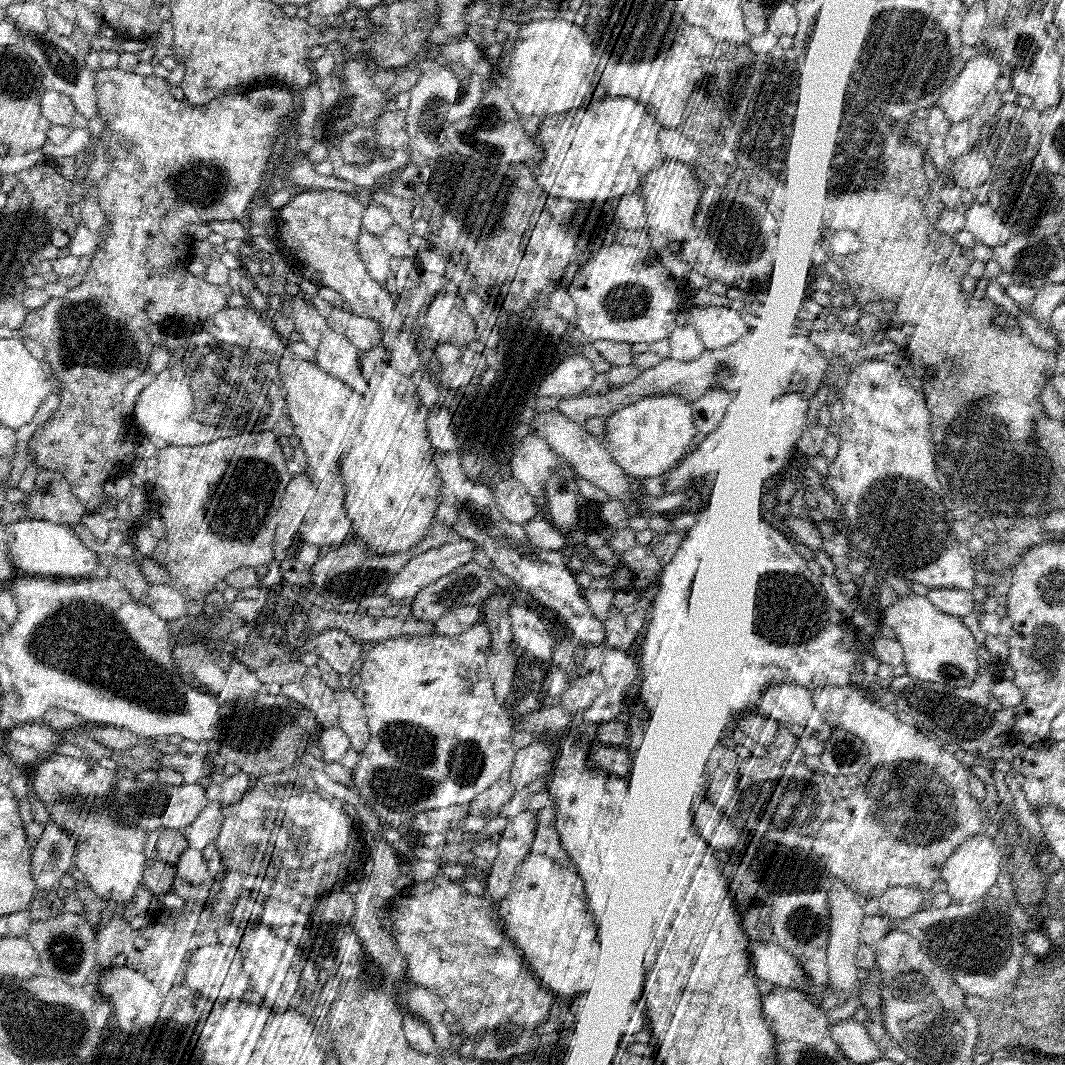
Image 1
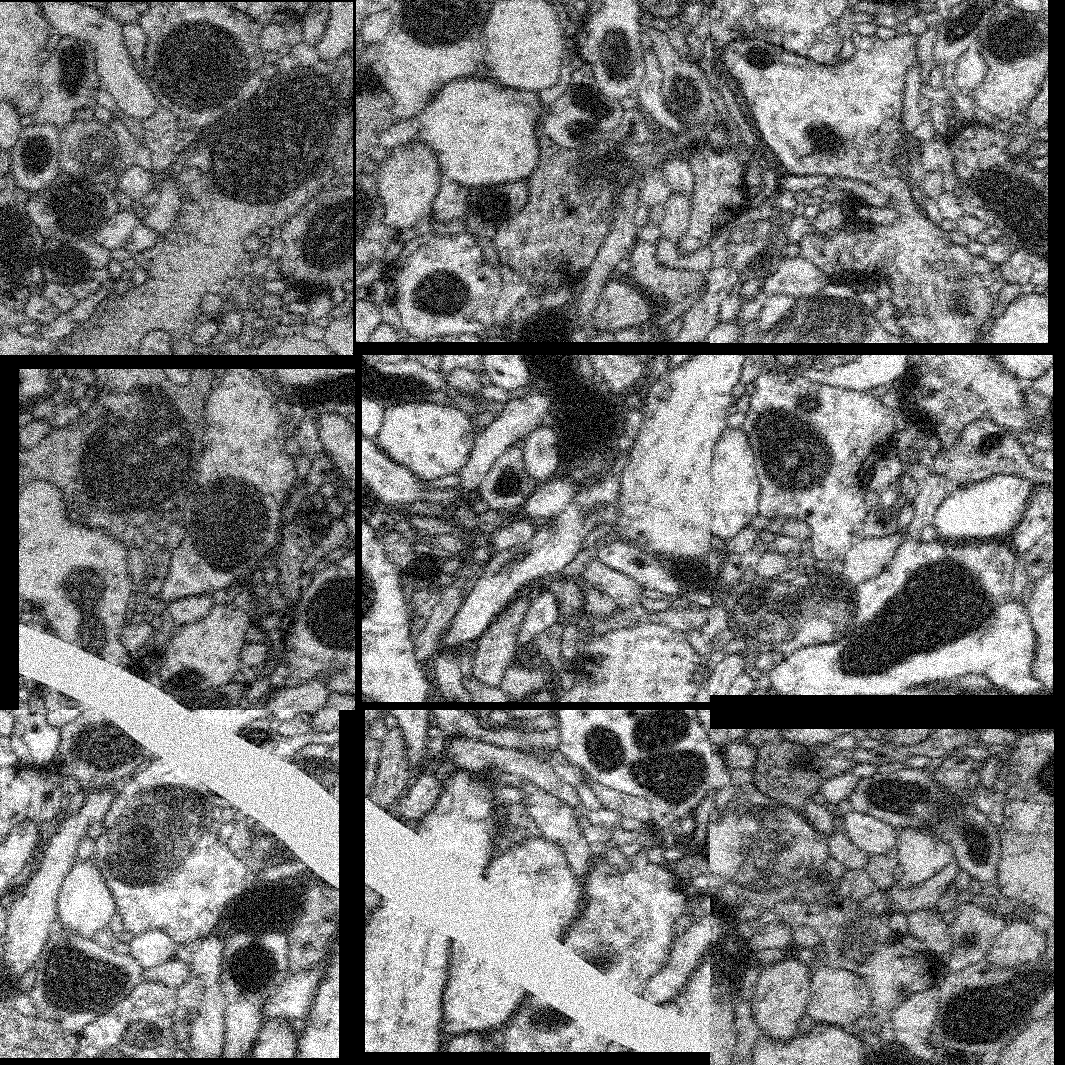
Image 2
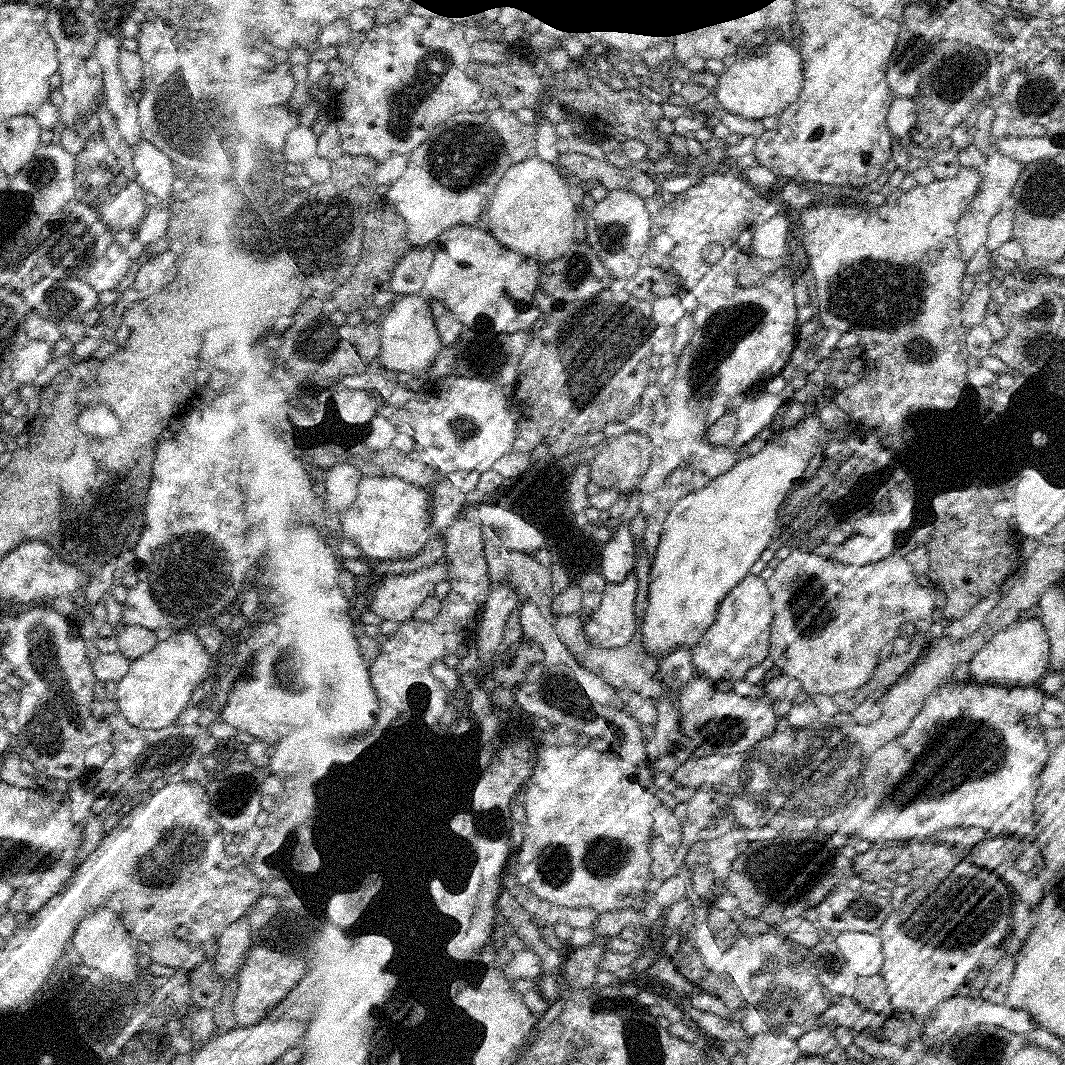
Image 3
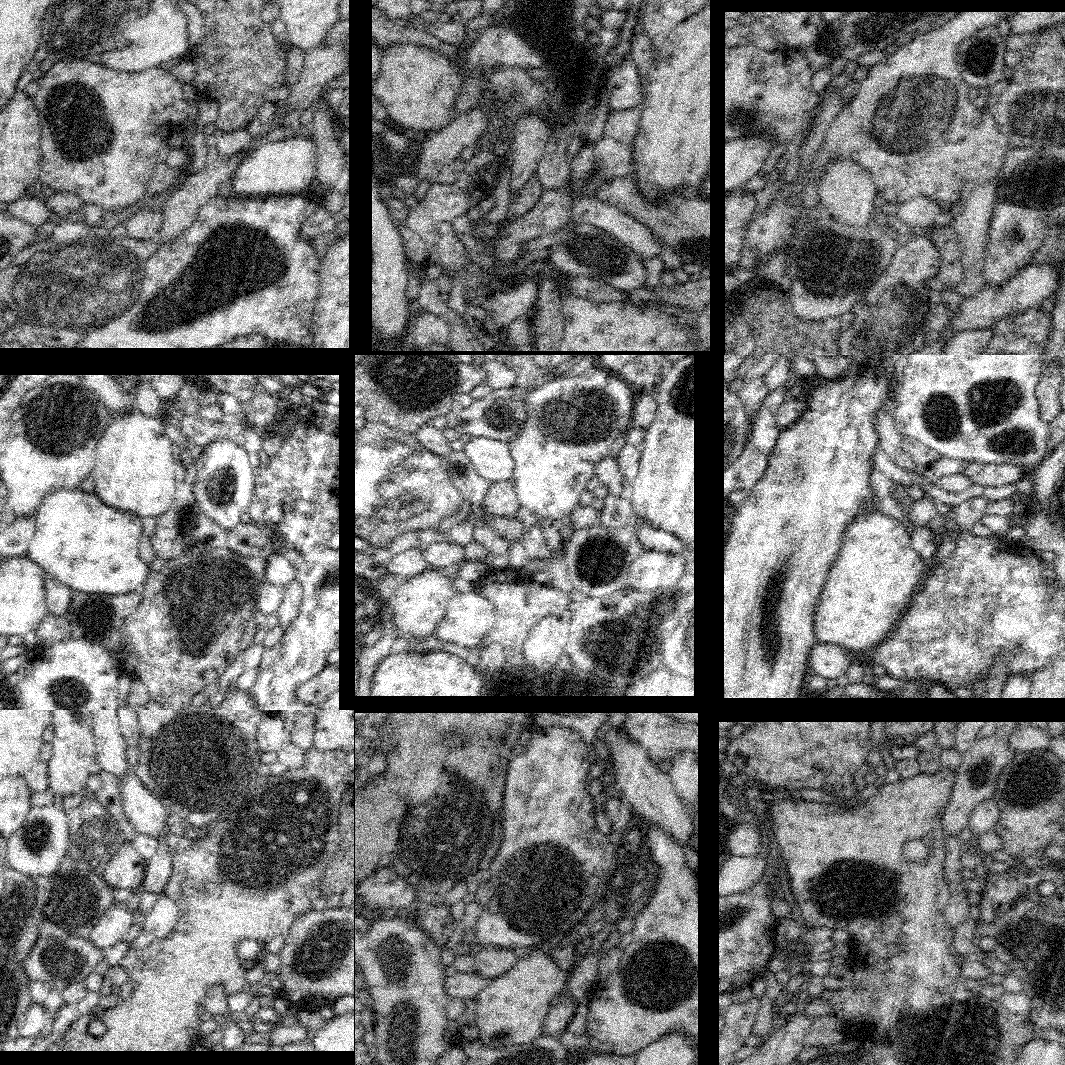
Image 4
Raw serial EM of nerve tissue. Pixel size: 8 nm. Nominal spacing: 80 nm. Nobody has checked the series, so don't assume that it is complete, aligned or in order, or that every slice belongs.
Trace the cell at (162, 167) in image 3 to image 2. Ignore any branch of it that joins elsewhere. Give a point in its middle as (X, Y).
(116, 74)

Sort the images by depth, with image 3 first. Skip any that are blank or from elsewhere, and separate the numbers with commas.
3, 4, 1, 2

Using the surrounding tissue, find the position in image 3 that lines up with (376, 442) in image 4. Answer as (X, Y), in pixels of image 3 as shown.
(751, 935)

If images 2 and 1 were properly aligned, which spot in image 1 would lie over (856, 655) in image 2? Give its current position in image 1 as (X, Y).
(170, 698)

